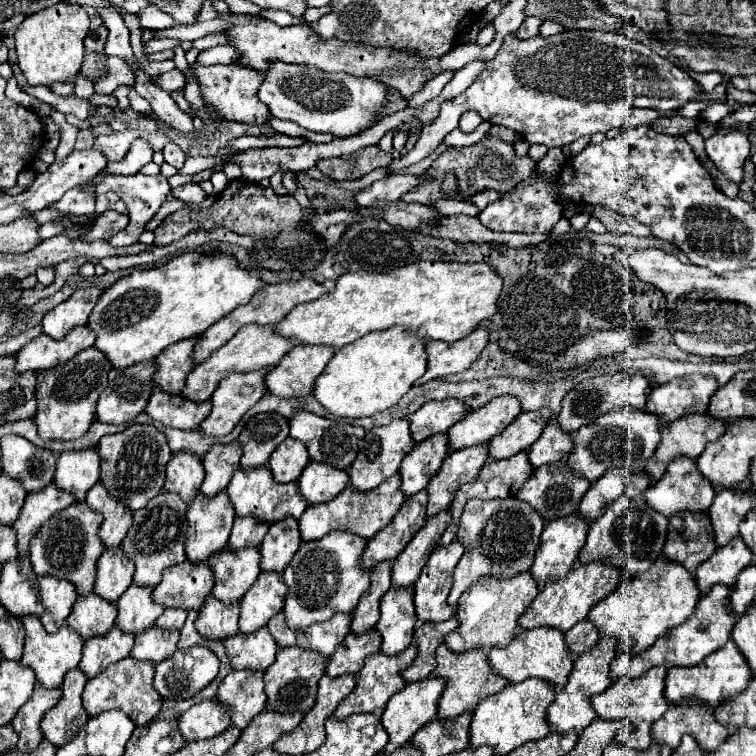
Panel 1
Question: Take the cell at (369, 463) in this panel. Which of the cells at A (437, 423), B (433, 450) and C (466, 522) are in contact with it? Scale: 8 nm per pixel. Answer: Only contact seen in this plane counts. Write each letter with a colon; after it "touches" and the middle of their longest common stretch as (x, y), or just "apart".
A: touches (410, 430)
B: touches (404, 457)
C: apart

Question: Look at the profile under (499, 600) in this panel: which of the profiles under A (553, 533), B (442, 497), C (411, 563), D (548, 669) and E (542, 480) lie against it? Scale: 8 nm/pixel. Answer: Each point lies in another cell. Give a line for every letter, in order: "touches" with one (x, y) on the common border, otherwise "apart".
A: touches (534, 579)
B: apart
C: apart
D: touches (507, 644)
E: apart

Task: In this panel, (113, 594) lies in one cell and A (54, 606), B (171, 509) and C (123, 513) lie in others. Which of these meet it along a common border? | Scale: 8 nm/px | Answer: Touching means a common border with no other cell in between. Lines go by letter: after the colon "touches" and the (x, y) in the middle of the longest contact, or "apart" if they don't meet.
A: apart
B: touches (131, 559)
C: touches (112, 546)

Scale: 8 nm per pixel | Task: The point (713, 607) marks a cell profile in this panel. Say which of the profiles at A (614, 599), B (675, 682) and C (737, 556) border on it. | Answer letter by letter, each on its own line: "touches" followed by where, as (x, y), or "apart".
A: touches (688, 617)
B: touches (704, 657)
C: touches (714, 585)

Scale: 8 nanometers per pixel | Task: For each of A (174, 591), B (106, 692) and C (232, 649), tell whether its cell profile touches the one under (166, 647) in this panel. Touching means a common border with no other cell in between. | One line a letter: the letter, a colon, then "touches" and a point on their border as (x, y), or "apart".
A: apart
B: touches (142, 660)
C: apart

